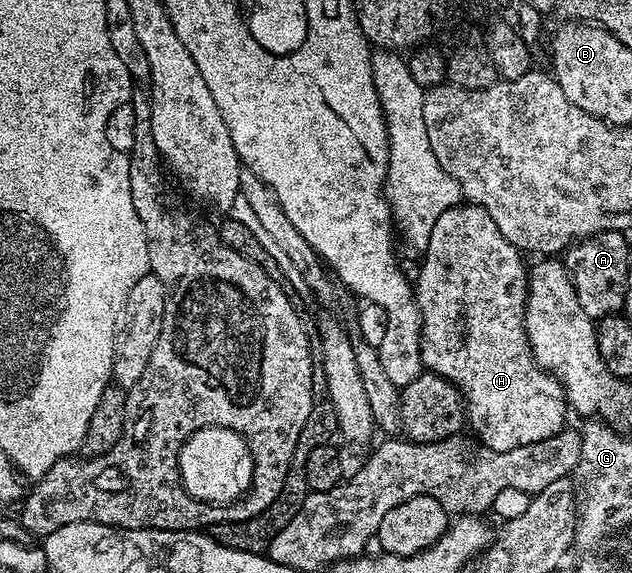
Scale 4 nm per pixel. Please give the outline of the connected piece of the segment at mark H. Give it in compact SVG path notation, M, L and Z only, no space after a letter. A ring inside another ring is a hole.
M459 205L440 213L436 225L432 225L432 237L428 237L428 245L424 252L426 260L418 271L418 283L413 284L414 299L418 303L418 309L422 313L422 365L427 372L444 377L452 385L456 385L462 392L468 427L476 436L479 443L494 451L506 451L517 449L520 446L532 445L534 442L544 441L557 434L567 426L566 411L568 404L564 389L558 380L538 366L534 355L530 351L530 342L526 336L526 281L528 278L528 263L525 263L523 252L519 251L496 229L496 221L488 217L483 207L473 205Z

